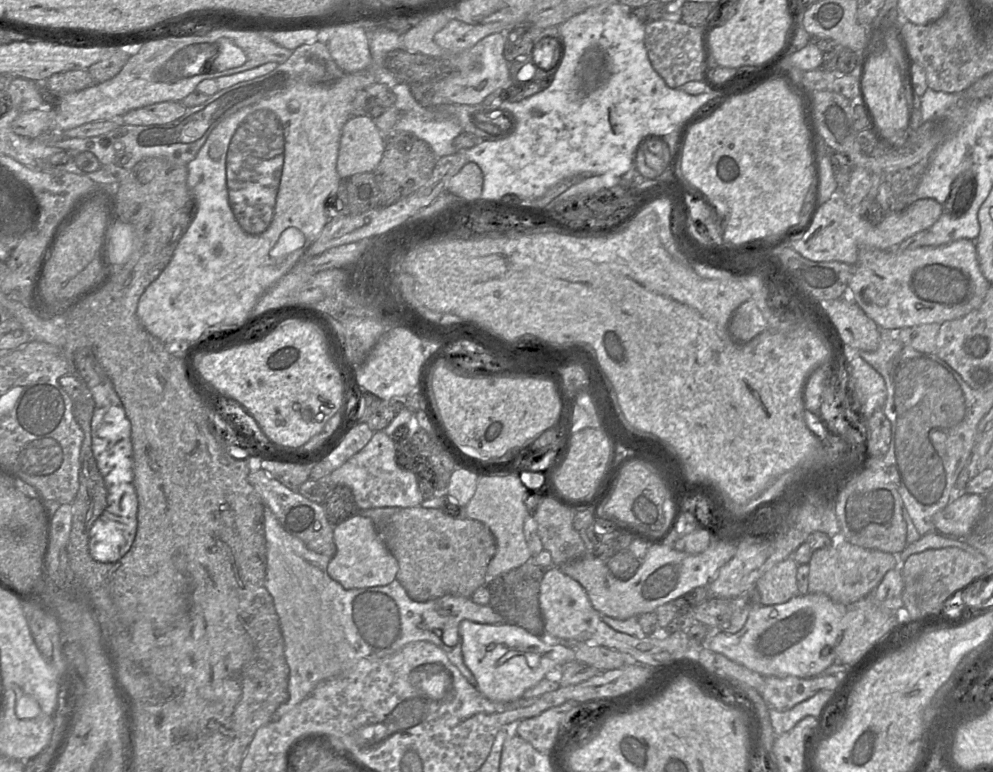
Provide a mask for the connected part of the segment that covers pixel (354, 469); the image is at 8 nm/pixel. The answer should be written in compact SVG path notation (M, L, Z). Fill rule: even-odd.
M375 431L366 446L335 469L328 480L333 486L347 486L351 489L358 511L383 507L419 507L424 500L416 475L398 466L394 441L384 431Z

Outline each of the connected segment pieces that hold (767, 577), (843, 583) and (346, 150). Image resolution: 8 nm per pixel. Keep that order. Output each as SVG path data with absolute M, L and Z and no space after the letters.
M792 558L778 562L756 582L762 605L785 603L798 594L798 563Z
M837 540L828 547L816 550L808 565L808 593L825 594L836 602L849 605L870 595L884 575L898 566L898 556Z
M371 116L350 117L344 124L338 159L337 173L341 180L373 172L385 150L385 136L377 128Z

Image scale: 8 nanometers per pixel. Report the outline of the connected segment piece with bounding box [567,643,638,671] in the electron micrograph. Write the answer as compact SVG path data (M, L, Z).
M567 643L574 650L575 661L585 663L600 671L618 669L626 664L638 664L631 656L600 645Z

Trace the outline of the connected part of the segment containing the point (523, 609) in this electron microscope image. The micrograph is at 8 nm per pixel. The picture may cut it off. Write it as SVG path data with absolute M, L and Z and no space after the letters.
M532 561L493 578L486 586L490 593L489 605L508 622L515 624L534 635L544 635L545 625L539 605L540 583L547 568Z

